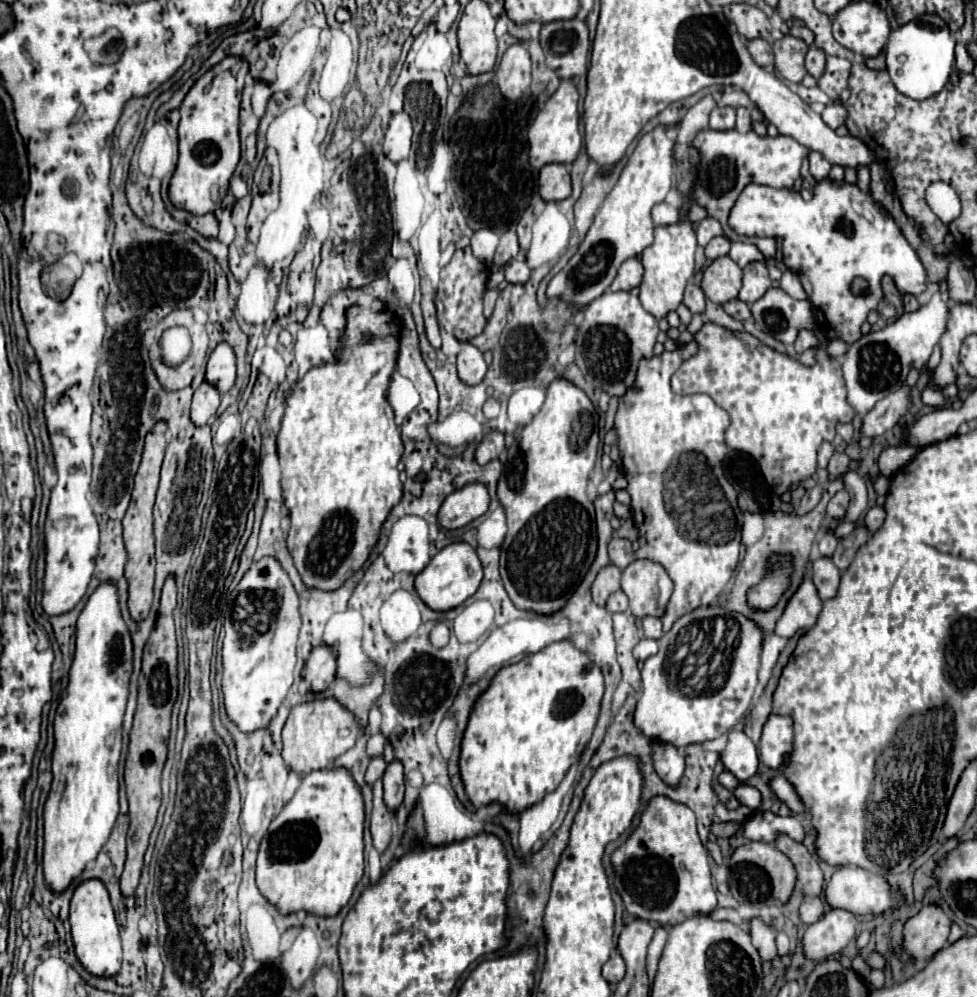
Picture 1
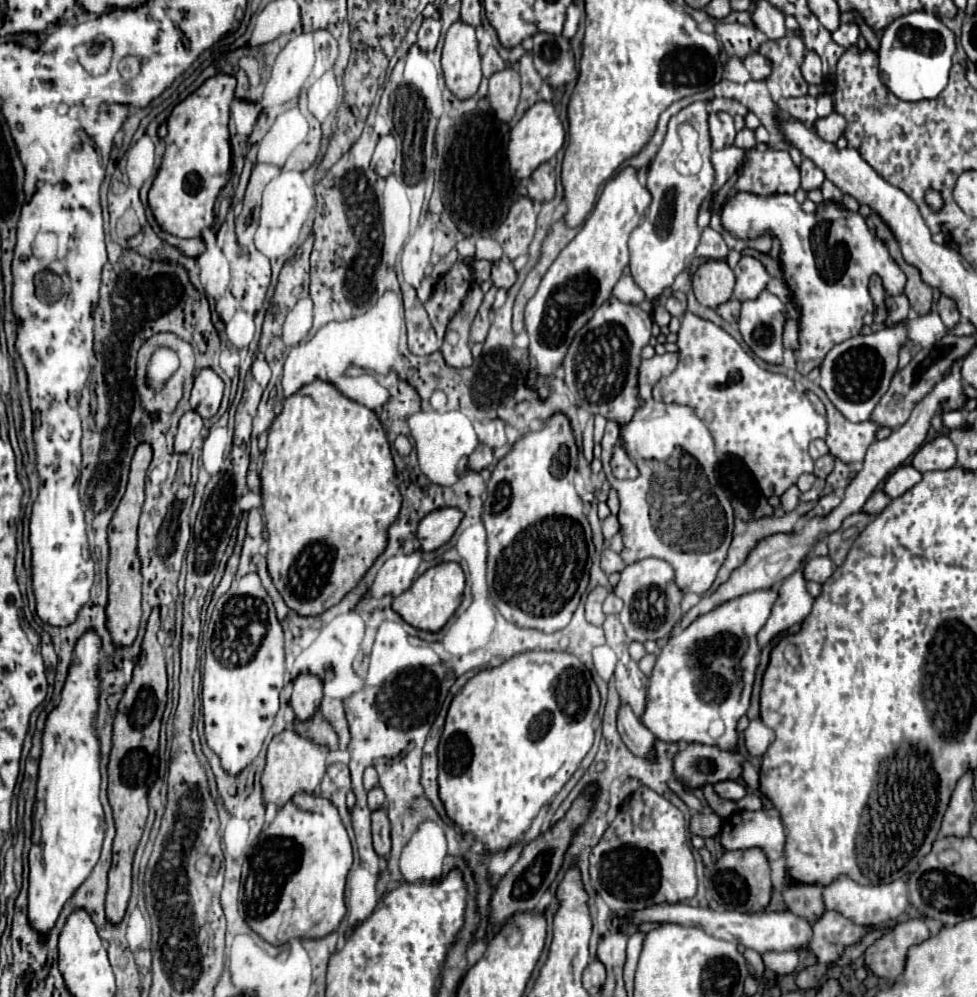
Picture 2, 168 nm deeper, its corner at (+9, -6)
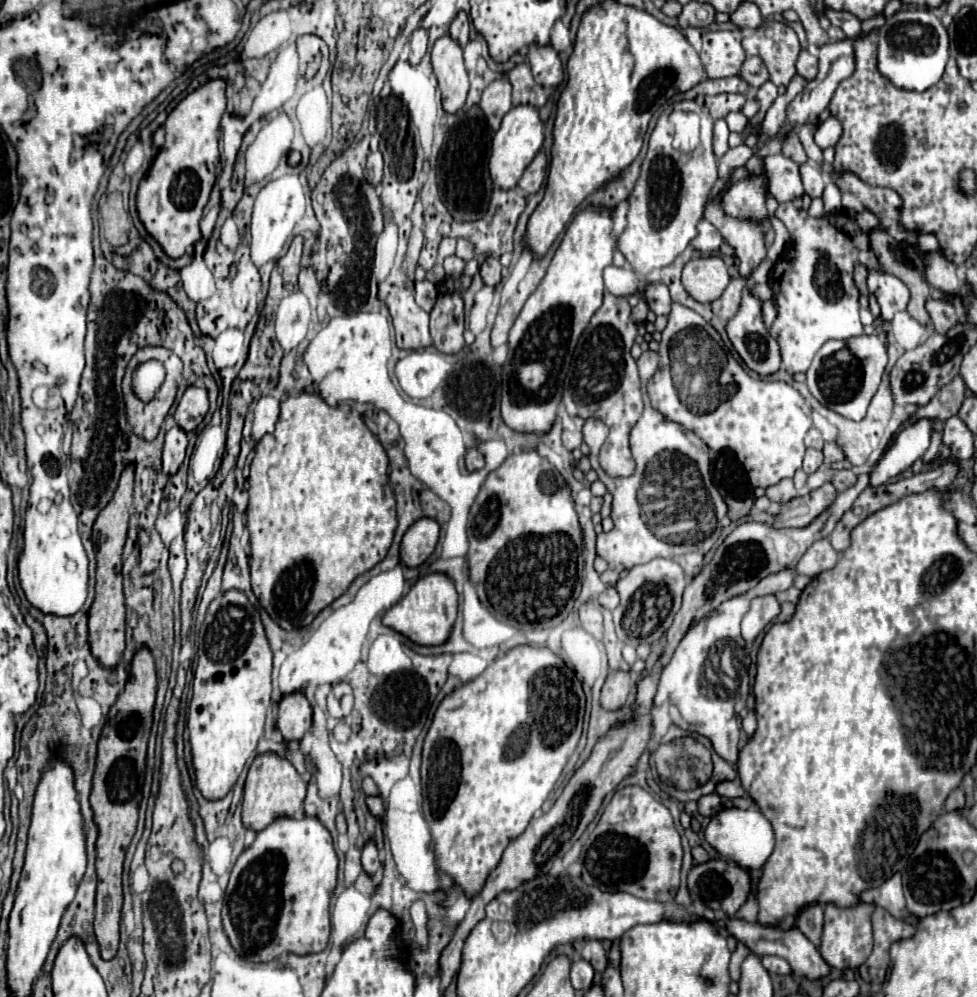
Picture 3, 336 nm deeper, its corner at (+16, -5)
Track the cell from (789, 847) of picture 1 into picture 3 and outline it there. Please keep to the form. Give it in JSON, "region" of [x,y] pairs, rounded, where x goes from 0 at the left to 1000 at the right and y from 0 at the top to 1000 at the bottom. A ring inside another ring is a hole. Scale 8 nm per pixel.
{"region":[[[839,907],[827,909],[825,913],[819,915],[815,929],[831,947],[839,949],[839,935],[843,931],[843,911]]]}

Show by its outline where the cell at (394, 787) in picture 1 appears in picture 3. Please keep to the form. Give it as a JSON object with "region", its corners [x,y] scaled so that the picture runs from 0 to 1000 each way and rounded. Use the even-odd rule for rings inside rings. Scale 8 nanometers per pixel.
{"region":[[[383,843],[377,845],[377,847],[373,849],[373,853],[371,853],[371,871],[373,871],[373,875],[375,875],[377,879],[383,879],[383,877],[391,871],[389,855],[387,855]]]}

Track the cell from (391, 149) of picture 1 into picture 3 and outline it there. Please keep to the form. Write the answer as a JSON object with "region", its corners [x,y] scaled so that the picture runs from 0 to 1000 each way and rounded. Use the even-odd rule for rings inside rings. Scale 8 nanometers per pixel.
{"region":[[[381,152],[377,156],[377,164],[375,164],[375,175],[373,179],[381,185],[387,187],[391,183],[391,154],[389,152]]]}

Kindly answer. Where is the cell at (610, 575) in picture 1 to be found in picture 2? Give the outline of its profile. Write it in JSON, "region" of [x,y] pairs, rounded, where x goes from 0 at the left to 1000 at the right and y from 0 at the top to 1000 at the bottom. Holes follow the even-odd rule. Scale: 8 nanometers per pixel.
{"region":[[[609,589],[599,603],[599,617],[601,617],[601,623],[605,623],[607,627],[615,627],[619,623],[615,607],[621,597],[623,597],[621,589]]]}

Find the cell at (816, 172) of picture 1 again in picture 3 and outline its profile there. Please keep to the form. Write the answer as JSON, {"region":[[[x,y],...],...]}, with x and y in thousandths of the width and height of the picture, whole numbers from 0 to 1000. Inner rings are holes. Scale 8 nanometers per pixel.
{"region":[[[829,162],[819,166],[819,175],[821,175],[821,183],[823,183],[823,191],[829,199],[839,199],[843,193],[843,179],[841,179],[841,171],[833,169]]]}

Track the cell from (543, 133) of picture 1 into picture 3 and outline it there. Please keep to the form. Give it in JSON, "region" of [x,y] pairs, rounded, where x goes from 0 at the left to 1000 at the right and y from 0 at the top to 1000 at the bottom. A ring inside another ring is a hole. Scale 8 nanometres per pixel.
{"region":[[[526,106],[516,116],[512,130],[504,138],[504,154],[502,154],[502,164],[499,164],[504,183],[512,187],[514,191],[526,189],[534,173],[538,171],[538,166],[547,160],[547,156],[555,148],[555,144],[557,144],[557,128],[555,128],[551,110],[547,106]]]}

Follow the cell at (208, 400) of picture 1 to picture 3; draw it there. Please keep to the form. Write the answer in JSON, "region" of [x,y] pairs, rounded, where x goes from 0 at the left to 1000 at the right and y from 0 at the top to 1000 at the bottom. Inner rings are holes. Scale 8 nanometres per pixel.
{"region":[[[178,427],[174,433],[170,433],[170,443],[168,443],[168,453],[166,453],[166,471],[176,477],[182,473],[182,469],[188,463],[188,455],[190,455],[190,445],[192,445],[192,437]]]}

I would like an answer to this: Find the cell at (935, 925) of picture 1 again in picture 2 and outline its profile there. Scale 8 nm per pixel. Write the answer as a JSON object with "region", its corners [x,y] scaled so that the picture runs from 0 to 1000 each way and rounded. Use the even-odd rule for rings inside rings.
{"region":[[[930,922],[926,926],[918,926],[910,938],[898,942],[885,954],[885,966],[896,978],[908,984],[916,984],[924,978],[930,950],[945,946],[949,940],[953,940],[953,936],[945,922]]]}

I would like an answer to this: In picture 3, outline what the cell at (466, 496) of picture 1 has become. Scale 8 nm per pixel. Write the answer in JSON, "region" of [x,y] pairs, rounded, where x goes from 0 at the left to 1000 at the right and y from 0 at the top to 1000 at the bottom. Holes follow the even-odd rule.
{"region":[[[428,522],[418,530],[409,546],[409,564],[418,570],[428,570],[444,554],[450,538],[450,526],[444,522]]]}

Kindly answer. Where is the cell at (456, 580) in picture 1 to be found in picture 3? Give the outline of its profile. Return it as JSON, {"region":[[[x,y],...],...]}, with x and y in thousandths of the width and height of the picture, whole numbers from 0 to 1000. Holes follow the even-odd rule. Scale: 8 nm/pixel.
{"region":[[[438,576],[430,580],[420,590],[420,594],[393,616],[391,624],[401,632],[409,634],[411,638],[420,640],[424,646],[448,648],[448,646],[454,646],[463,636],[467,616],[469,616],[469,596],[463,582],[454,576]]]}

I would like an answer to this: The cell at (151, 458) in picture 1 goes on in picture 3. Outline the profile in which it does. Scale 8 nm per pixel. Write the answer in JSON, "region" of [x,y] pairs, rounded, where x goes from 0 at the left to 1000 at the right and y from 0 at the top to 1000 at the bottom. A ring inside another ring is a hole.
{"region":[[[131,467],[125,473],[121,489],[111,504],[111,508],[100,516],[96,526],[96,550],[98,550],[98,600],[90,612],[90,646],[94,658],[106,670],[119,670],[127,654],[127,596],[125,596],[125,550],[129,544],[131,532],[131,512],[135,506],[135,485],[137,485],[137,467]]]}

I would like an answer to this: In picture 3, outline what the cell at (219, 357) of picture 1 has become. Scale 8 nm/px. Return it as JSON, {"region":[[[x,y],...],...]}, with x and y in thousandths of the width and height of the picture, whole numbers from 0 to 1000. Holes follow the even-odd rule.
{"region":[[[194,387],[180,407],[178,421],[188,433],[197,433],[207,425],[213,413],[213,393],[207,387]]]}

